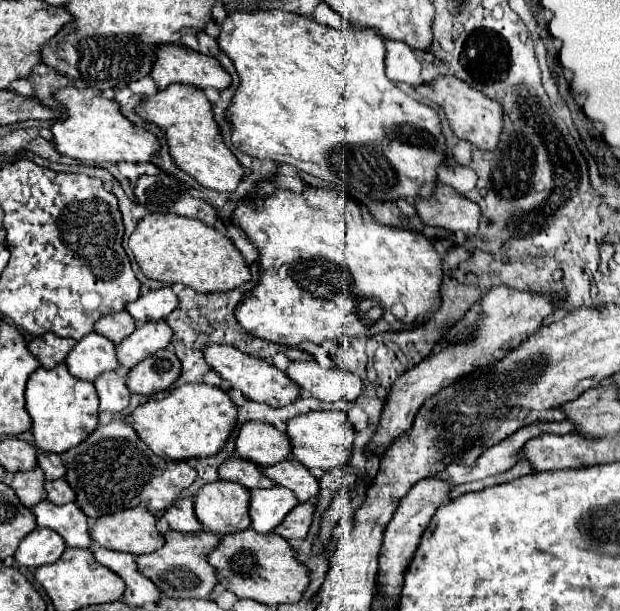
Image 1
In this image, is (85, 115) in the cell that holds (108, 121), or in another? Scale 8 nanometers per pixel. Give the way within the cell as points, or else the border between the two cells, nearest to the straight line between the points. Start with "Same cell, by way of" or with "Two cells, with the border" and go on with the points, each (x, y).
Same cell, by way of (97, 117)

